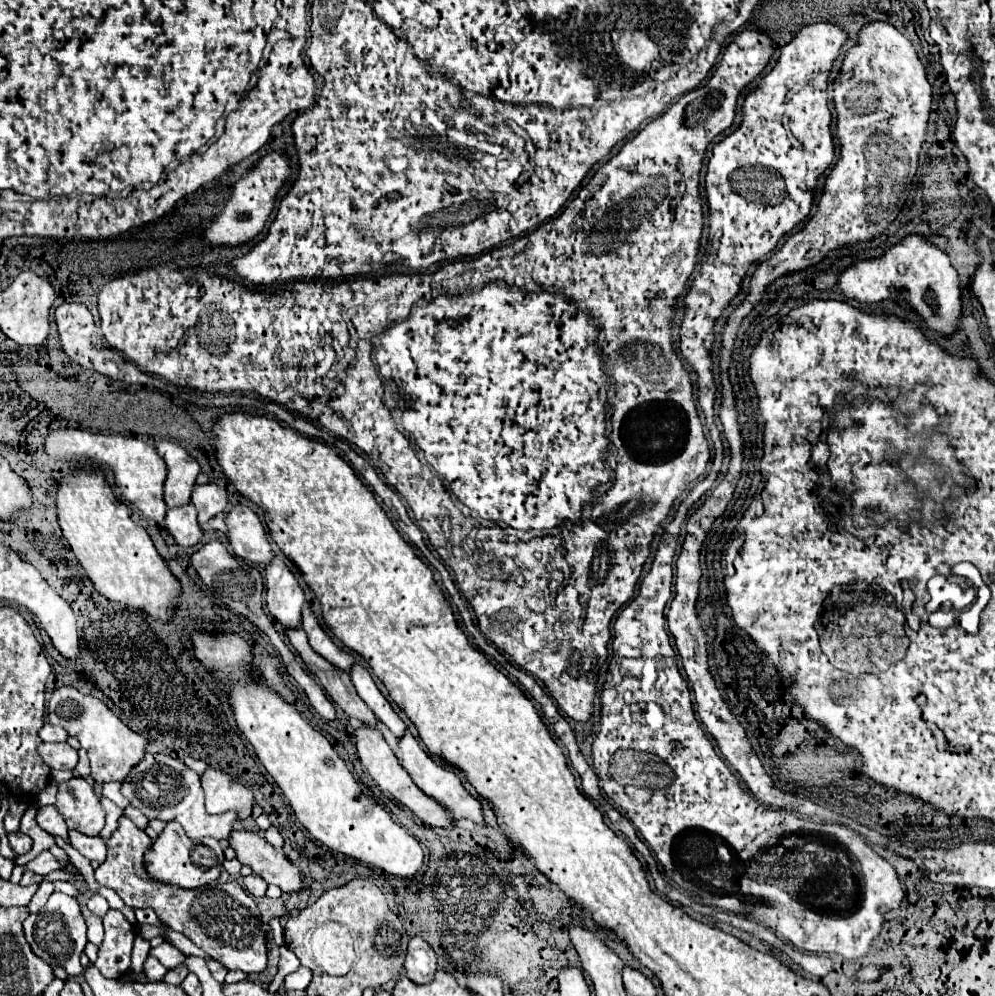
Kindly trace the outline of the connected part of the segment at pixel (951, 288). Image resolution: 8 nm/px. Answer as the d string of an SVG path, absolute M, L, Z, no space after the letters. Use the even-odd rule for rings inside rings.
M907 235L893 247L889 247L881 257L873 259L859 259L851 263L847 269L839 273L837 287L851 299L857 299L861 305L871 305L883 299L897 299L897 301L907 301L927 323L933 331L939 331L941 335L951 335L959 323L961 315L961 287L959 287L959 277L957 271L951 267L947 253L943 253L935 243L925 239L923 235ZM891 291L907 291L909 297L897 297L899 293Z

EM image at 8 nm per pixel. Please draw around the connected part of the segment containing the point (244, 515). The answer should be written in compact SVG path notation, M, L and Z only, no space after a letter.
M237 505L227 513L225 523L229 527L227 537L233 547L233 553L241 561L267 565L267 561L273 559L273 551L267 541L261 519L253 509L249 509L247 505Z

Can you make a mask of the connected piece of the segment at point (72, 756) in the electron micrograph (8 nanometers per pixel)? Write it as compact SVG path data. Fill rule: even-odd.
M41 743L37 751L51 769L73 771L77 765L77 751L69 743Z

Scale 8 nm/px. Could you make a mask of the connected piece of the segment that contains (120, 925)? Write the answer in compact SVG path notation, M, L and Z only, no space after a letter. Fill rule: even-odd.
M109 909L103 917L105 939L99 947L95 967L107 979L119 979L127 973L131 961L131 947L135 939L135 927L123 917L121 911Z

